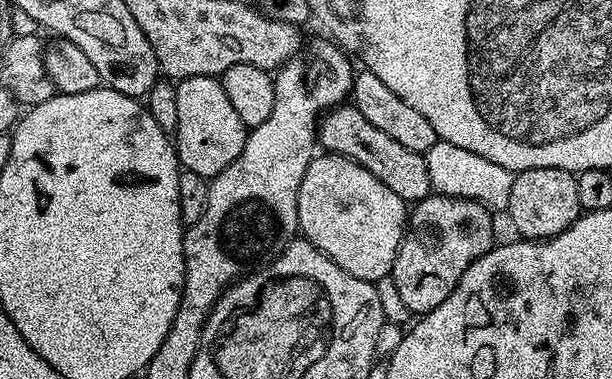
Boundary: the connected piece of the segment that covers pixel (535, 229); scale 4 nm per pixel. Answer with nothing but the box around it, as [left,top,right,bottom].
[506,166,580,239]

